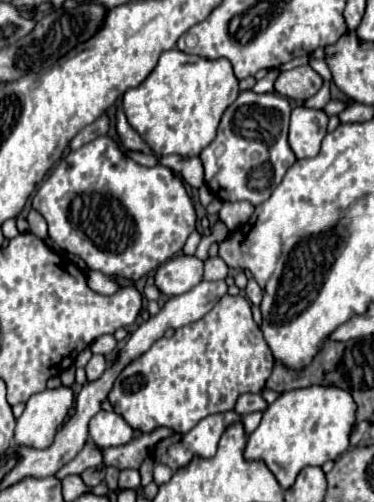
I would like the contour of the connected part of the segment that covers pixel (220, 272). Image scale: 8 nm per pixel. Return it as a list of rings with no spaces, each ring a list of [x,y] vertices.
[[[219,256],[205,260],[205,280],[225,280],[227,274],[229,274],[229,268]]]

